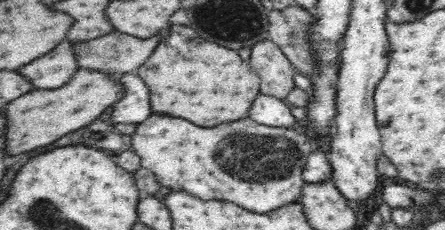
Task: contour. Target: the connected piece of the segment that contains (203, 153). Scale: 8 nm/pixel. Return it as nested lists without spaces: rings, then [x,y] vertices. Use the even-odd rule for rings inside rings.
[[[154,113],[136,127],[132,149],[164,187],[188,191],[204,201],[224,199],[244,209],[268,213],[301,195],[304,164],[313,152],[298,128],[264,125],[248,117],[218,127],[196,127],[186,119]]]

